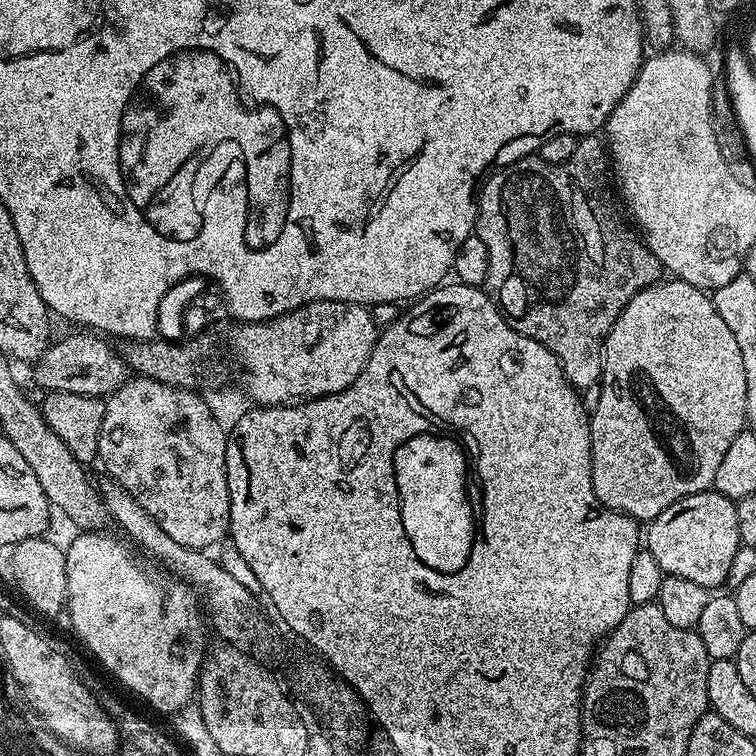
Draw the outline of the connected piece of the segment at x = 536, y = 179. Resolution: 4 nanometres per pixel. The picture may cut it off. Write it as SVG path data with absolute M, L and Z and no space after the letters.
M589 134L577 139L574 154L570 154L570 158L566 158L566 162L551 164L540 159L539 155L533 154L525 156L523 160L514 162L510 166L493 171L483 181L478 192L474 235L482 238L482 242L486 242L486 254L490 254L490 270L486 285L488 295L495 300L496 307L504 313L511 328L518 330L526 338L534 338L534 342L546 346L546 350L550 350L559 358L560 365L564 367L565 378L577 390L599 384L600 376L604 373L604 343L614 322L622 314L622 310L628 305L630 298L634 298L634 294L657 283L662 276L658 258L654 258L654 254L648 249L647 244L631 227L628 229L624 225L624 220L620 217L615 202L612 201L612 192L614 196L614 188L610 183L610 153L605 141L596 134Z

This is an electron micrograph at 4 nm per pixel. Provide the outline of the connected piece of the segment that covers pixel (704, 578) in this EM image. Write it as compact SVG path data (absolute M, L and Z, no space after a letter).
M715 490L690 494L674 502L674 506L666 506L646 528L646 552L648 548L661 573L690 578L690 582L709 590L719 589L716 587L727 581L730 562L734 562L740 545L736 501Z

